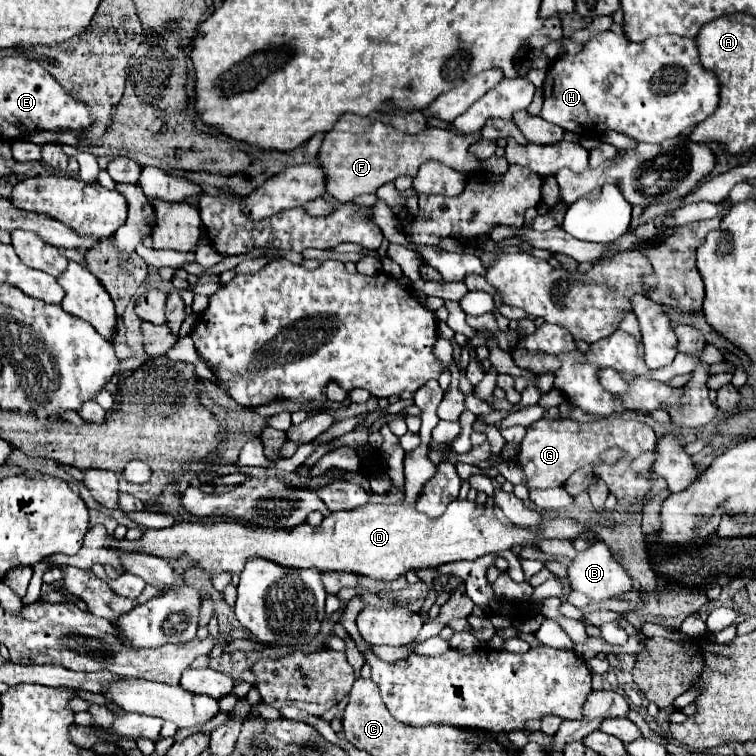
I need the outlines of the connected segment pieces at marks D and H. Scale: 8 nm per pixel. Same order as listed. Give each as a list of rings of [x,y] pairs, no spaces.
[[[454,500],[446,514],[438,520],[428,520],[414,506],[408,504],[364,504],[352,510],[332,512],[322,520],[320,526],[300,524],[290,530],[282,528],[262,528],[238,522],[180,522],[164,530],[146,530],[140,540],[116,540],[106,532],[102,524],[96,524],[86,532],[84,544],[78,554],[50,554],[42,558],[48,566],[76,566],[82,570],[92,570],[94,564],[112,566],[118,574],[124,574],[120,556],[124,552],[140,552],[158,558],[182,558],[186,556],[198,568],[204,570],[208,578],[216,574],[230,572],[240,574],[250,558],[264,558],[286,568],[316,568],[318,572],[354,572],[374,580],[394,580],[404,576],[408,570],[436,568],[440,564],[456,560],[476,560],[490,552],[510,550],[520,544],[536,544],[538,538],[560,538],[574,540],[578,534],[586,532],[584,522],[564,518],[564,516],[542,516],[542,532],[534,534],[518,526],[506,528],[494,514],[492,506],[478,508],[470,500]]]
[[[608,30],[586,42],[580,54],[562,54],[550,64],[544,80],[544,106],[540,116],[578,136],[602,138],[604,132],[614,130],[634,138],[636,142],[658,144],[704,122],[718,106],[718,92],[718,80],[702,68],[694,40],[654,36],[642,44],[634,44],[624,34]]]

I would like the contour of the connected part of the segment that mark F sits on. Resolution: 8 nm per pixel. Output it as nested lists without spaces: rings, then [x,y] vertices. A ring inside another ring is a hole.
[[[344,114],[342,118],[338,118],[336,126],[324,136],[324,142],[318,152],[318,164],[322,166],[326,176],[328,196],[340,204],[346,204],[360,194],[376,192],[382,184],[394,182],[398,176],[414,178],[420,164],[430,160],[442,162],[444,166],[462,174],[482,170],[482,162],[478,162],[468,152],[468,146],[478,138],[480,134],[458,134],[454,128],[430,128],[418,136],[410,136],[376,118]]]

